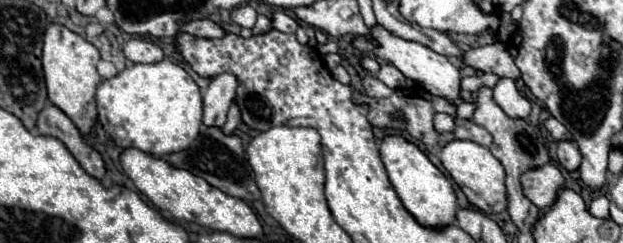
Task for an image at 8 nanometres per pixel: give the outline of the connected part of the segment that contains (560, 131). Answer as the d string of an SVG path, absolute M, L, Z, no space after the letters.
M549 117L549 119L545 121L545 127L547 127L547 131L553 135L553 139L557 139L557 141L571 141L571 139L573 139L571 133L567 131L567 127L565 127L563 123L559 123L555 117Z

